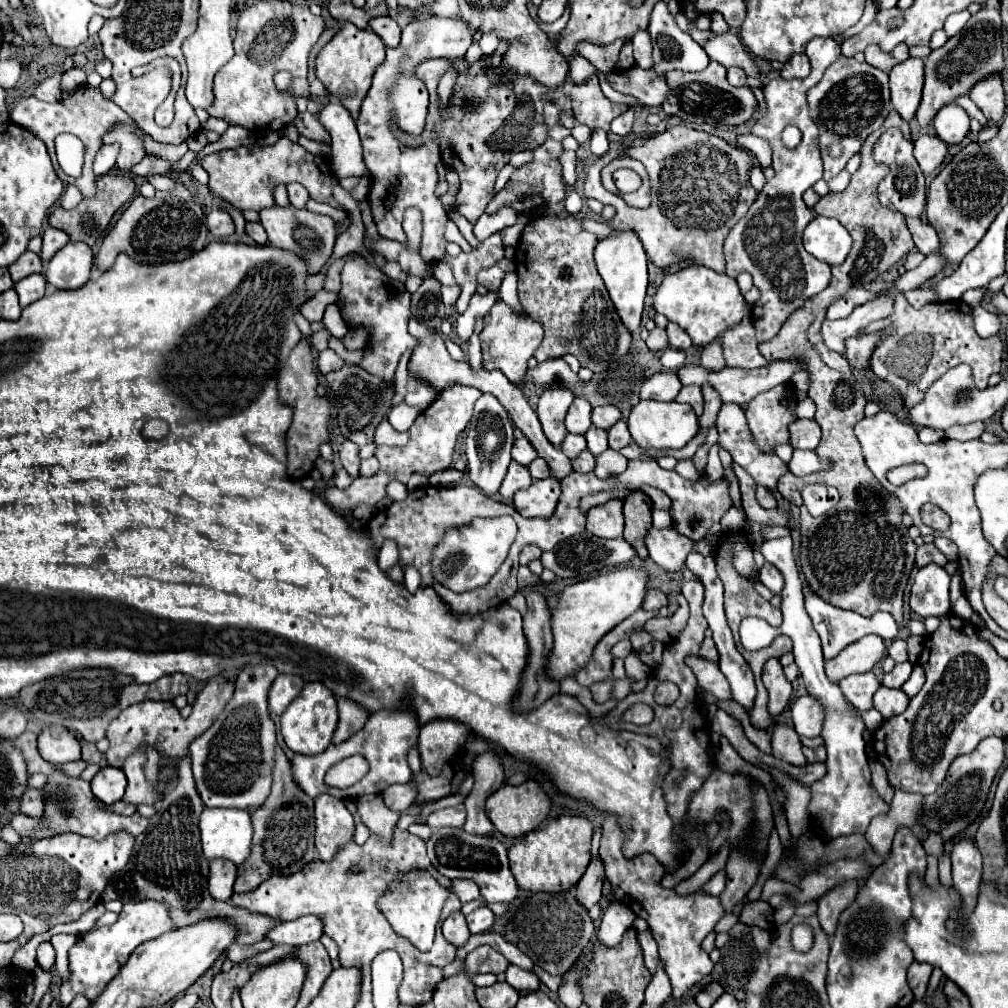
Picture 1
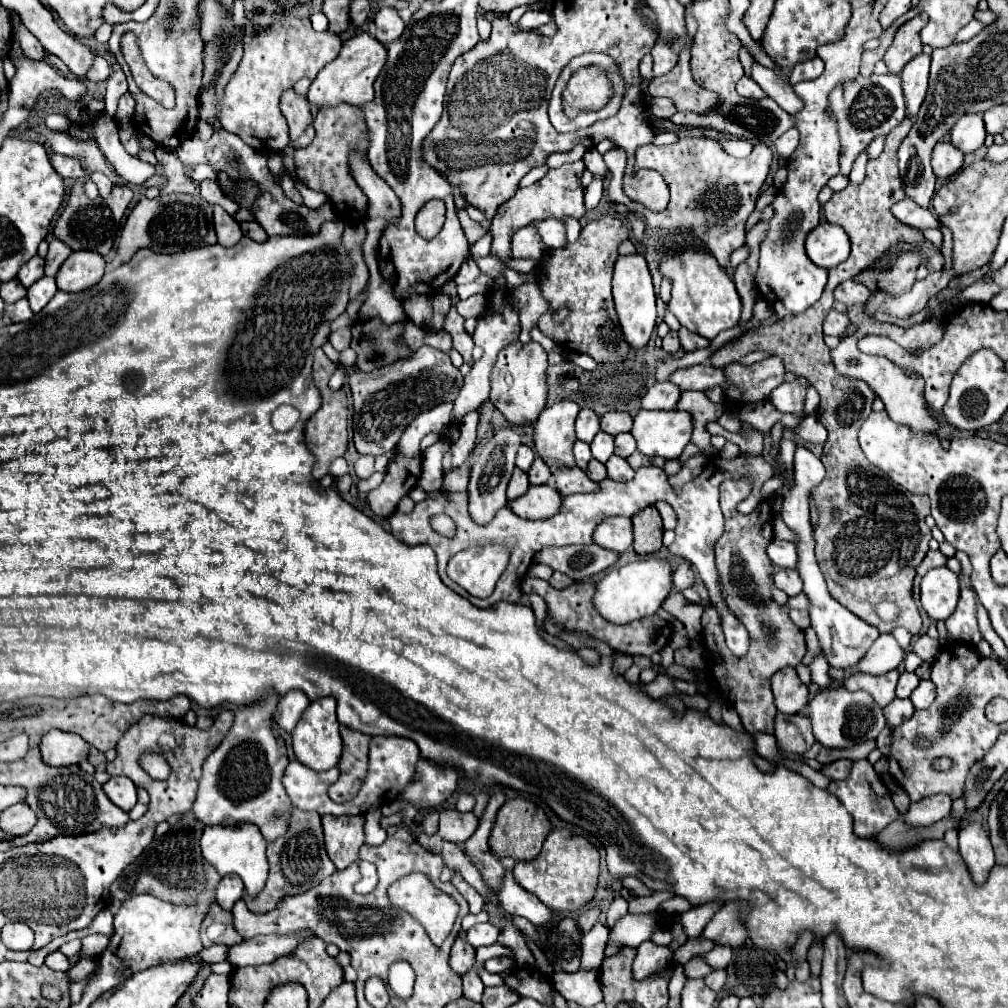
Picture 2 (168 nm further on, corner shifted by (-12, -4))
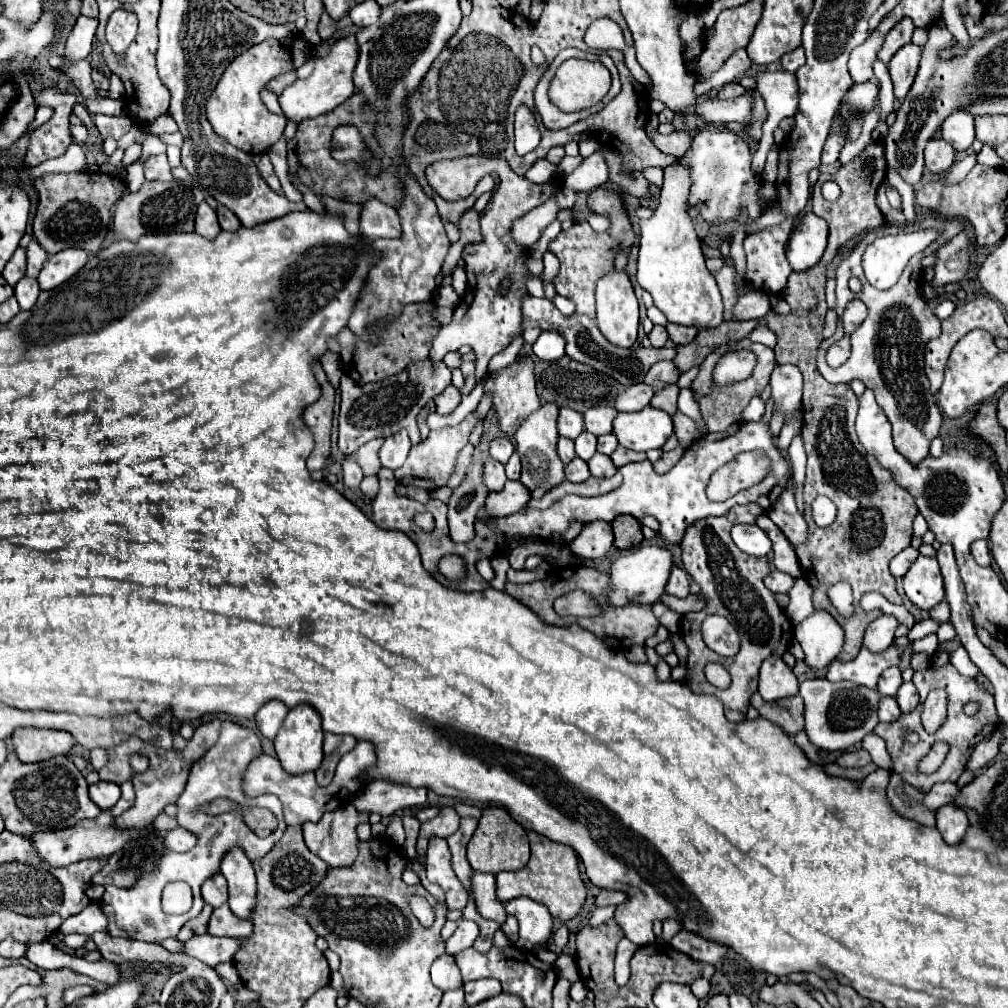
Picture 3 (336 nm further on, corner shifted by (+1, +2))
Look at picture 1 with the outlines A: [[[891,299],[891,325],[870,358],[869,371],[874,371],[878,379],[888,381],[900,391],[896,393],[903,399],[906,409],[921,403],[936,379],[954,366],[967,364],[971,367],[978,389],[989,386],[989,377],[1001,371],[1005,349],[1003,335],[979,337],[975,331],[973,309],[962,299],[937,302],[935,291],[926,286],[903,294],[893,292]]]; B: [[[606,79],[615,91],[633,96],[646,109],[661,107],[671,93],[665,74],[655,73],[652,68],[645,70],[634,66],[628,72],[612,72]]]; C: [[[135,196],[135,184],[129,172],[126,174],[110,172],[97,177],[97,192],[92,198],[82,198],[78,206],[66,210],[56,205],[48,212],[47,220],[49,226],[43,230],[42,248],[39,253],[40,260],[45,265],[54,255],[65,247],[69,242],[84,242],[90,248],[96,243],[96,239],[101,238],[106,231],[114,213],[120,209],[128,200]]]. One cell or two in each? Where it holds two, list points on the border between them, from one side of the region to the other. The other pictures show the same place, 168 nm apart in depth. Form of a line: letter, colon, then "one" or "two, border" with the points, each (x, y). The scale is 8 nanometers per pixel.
A: two, border (903, 293), (905, 298), (915, 307), (936, 302)
B: one
C: two, border (48, 226), (63, 230), (70, 241)

